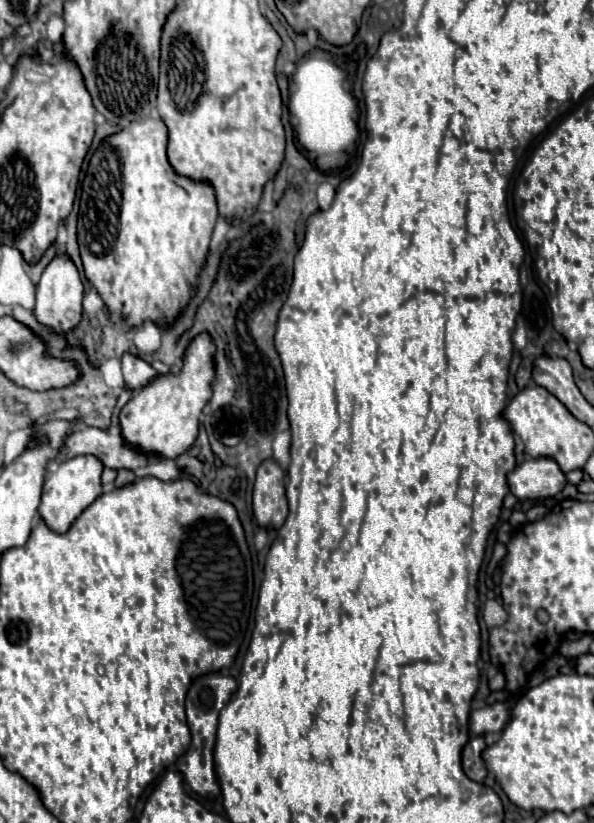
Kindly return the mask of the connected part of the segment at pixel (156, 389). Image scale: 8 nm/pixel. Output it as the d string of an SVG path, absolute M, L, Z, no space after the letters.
M201 334L193 340L187 350L183 368L179 374L157 376L145 388L137 390L133 398L125 404L119 416L121 436L127 446L133 446L141 454L159 456L163 460L175 460L181 456L197 438L199 416L207 400L211 398L213 372L213 342L209 336Z

